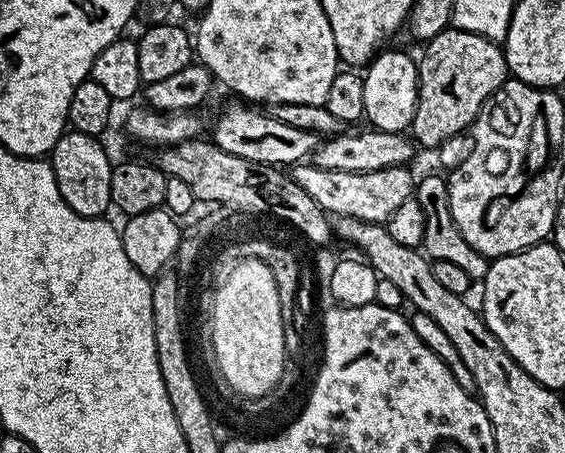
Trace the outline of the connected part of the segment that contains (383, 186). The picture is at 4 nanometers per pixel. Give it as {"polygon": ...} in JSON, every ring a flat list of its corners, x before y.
{"polygon":[[299,163,293,166,292,180,304,191,308,191,308,195,312,195,312,199,316,199,316,203,320,203,320,207,326,210,327,214,333,215,335,218,351,217,352,219,360,219,361,221,380,225,389,221,391,215,405,201,413,198,416,177,415,174,410,174,410,171,404,165,388,167,380,171,364,171,363,173,360,171,324,171,313,165,313,163]]}

